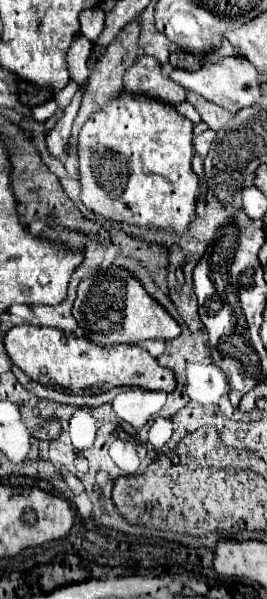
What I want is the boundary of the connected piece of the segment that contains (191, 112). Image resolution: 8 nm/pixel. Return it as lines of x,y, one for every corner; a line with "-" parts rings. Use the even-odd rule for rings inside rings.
185,100
185,102
179,102
179,104
175,104
175,110
181,114
181,116
185,116
185,118
189,118
193,124
197,124
197,122
201,122
201,118
199,118
199,114
195,112
195,108

